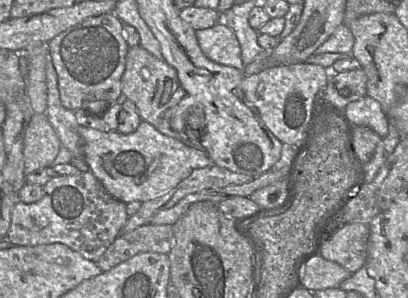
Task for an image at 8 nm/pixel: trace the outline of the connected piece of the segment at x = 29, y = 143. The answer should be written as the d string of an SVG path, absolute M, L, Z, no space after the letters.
M34 114L23 139L24 174L53 165L61 147L45 114Z

